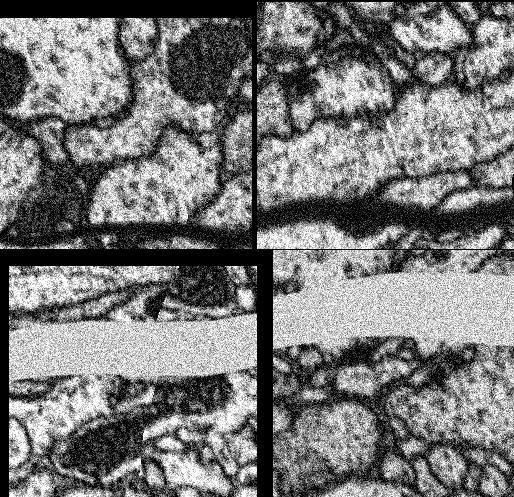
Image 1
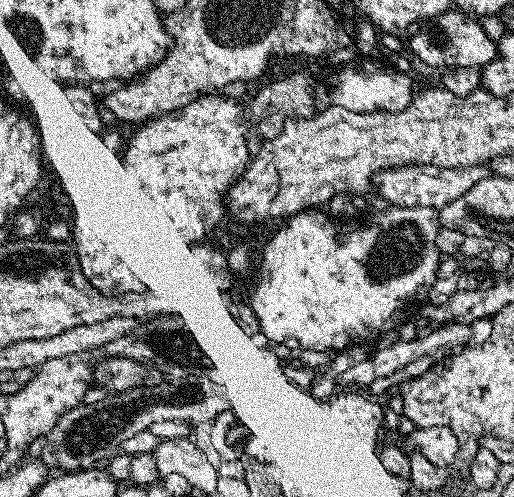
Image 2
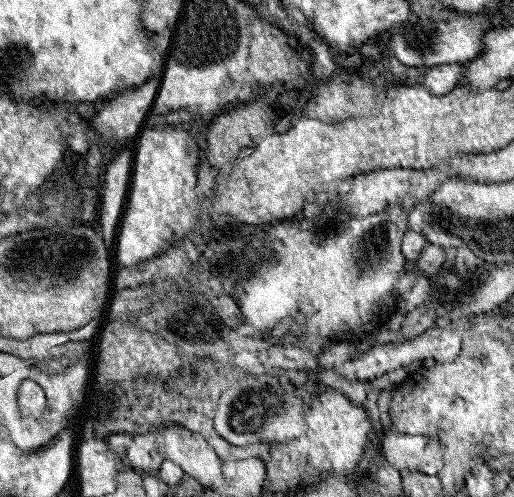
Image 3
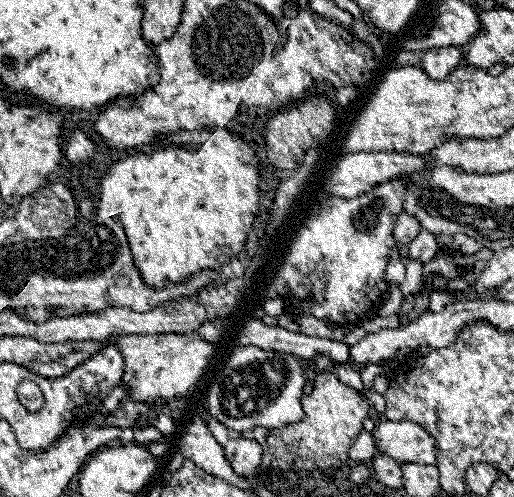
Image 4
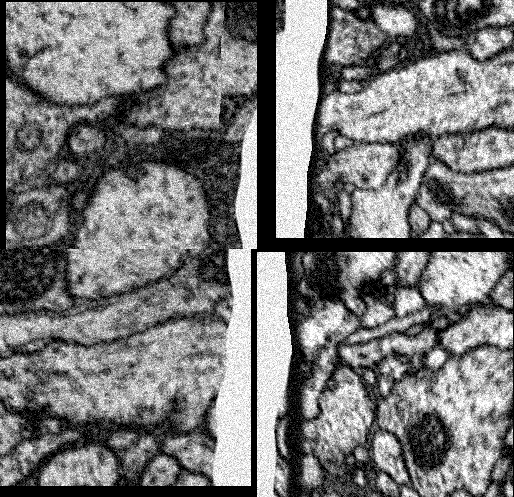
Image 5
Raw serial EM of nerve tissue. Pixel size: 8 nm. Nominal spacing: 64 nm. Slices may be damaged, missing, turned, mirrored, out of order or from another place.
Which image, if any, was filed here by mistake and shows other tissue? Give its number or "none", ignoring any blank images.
none

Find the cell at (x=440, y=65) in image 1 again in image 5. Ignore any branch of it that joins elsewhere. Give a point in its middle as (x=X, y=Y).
(x=485, y=44)

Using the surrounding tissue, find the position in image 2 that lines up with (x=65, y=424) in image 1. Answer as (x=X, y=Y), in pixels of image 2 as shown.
(x=43, y=416)

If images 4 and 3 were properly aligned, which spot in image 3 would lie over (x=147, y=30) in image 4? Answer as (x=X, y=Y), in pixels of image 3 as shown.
(x=151, y=20)

